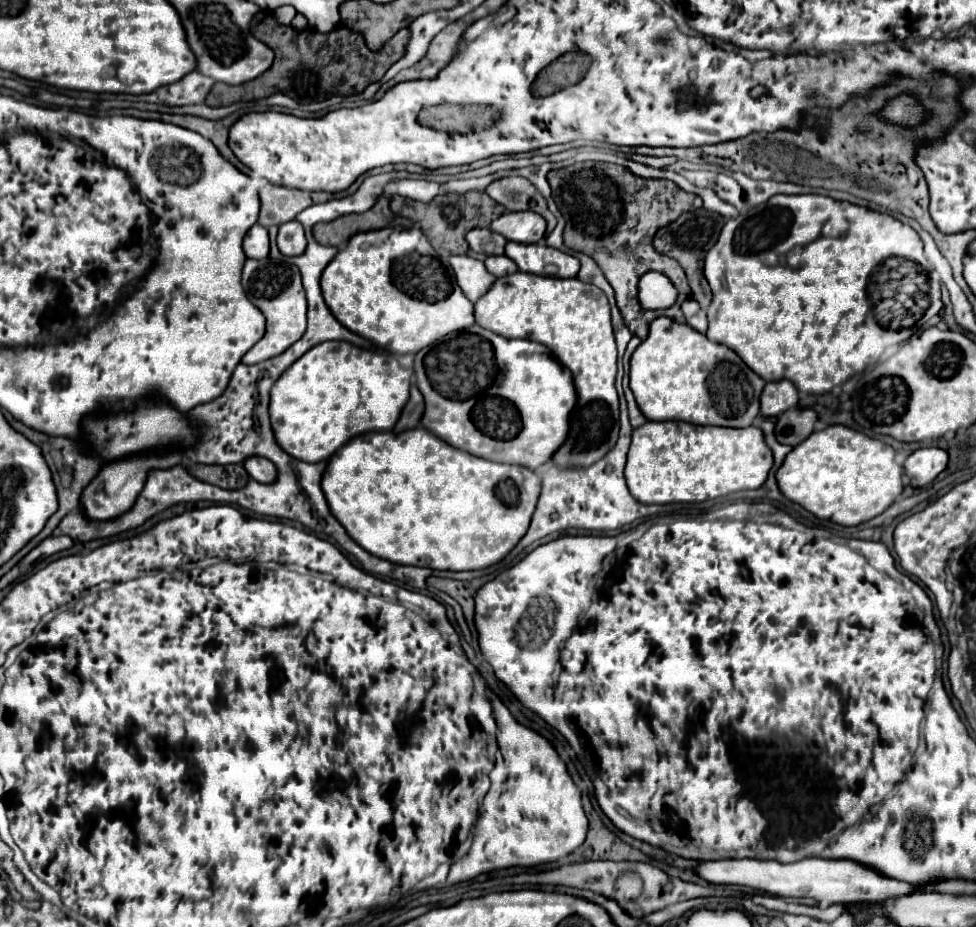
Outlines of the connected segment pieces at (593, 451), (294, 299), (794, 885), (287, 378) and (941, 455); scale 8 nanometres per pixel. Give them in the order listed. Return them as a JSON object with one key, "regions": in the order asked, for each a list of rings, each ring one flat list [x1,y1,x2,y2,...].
{"regions":[[[515,272,497,278,489,292,475,302,475,320,481,328,505,338,529,338,545,344,573,372,579,402,571,414,571,432,551,462,557,466,591,466,601,460,617,442,613,430,619,422,619,398,615,390,617,346,607,296,597,286,577,278,559,280]],[[247,260,243,268,243,288,247,298,265,314,267,330,265,336,243,356,243,364,259,364,269,360,281,352,285,352,291,344,295,344,307,326,307,300,301,284,299,268,285,260]],[[805,858,791,864,779,864,775,860,717,860,717,862,699,862,693,872,709,884,737,884,749,886,753,890,767,892,781,898,813,898,817,902,829,904,851,904,851,902,877,902,887,898,909,896,917,886,885,878,871,868,861,868,851,860,823,860,823,858]],[[321,342,305,352,293,366,289,366,271,390,271,424,279,446,289,452,289,456,303,462,323,462,329,460,341,446,345,446,355,436,367,432,393,430,401,408,409,400,411,388,411,368,403,368,395,354,381,350,365,350,349,342]],[[921,448,915,450,903,464,905,476,913,488,923,488,931,484,945,468,949,456,941,448]]]}

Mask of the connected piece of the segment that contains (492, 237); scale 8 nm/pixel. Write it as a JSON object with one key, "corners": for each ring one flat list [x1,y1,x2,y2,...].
{"corners":[[475,228,467,234,467,242,469,248,475,252,481,252,485,256,491,254,503,254,503,248,507,244,507,240,503,236,499,236,497,232,493,232,491,228]]}

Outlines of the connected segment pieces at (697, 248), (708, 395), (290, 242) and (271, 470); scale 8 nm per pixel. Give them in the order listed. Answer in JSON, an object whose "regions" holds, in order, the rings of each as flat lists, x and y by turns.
{"regions":[[[699,208,695,212,681,214,675,222,661,228,653,238,653,246,659,254,667,254,683,266,687,280,689,280,689,286,691,286,691,292,693,292,693,298,701,304,701,308,707,308,711,304,711,288,703,276,703,258,709,252,709,248,713,248,713,244,717,242,723,224,725,224,725,220,721,214]],[[661,316,651,322,647,340,643,340,633,352,629,386,647,420,683,420,691,424,745,428,751,426,759,414,759,396,765,380,757,376,735,350,707,340,705,334,689,328,689,324,679,324]],[[291,220,291,222,285,222,279,226,277,246,279,246,281,254,285,254,285,256,299,256,305,252,307,240,305,240,303,228,297,220]],[[249,458,243,466,249,472,249,476,261,484,273,484,277,480,277,468,267,458]]]}

